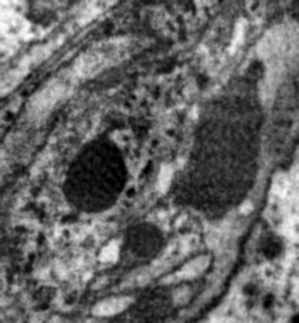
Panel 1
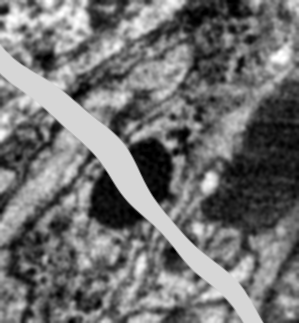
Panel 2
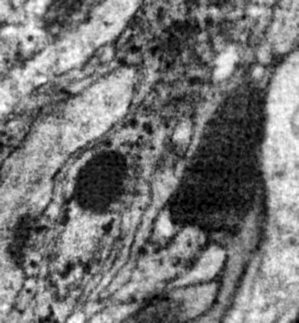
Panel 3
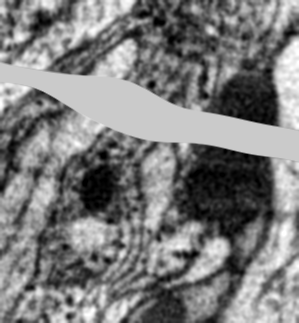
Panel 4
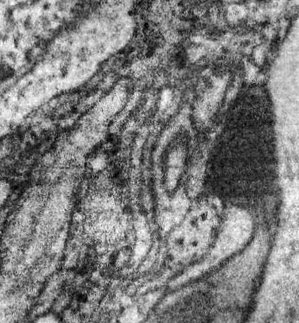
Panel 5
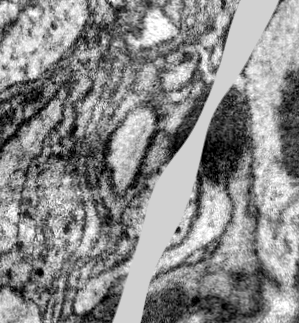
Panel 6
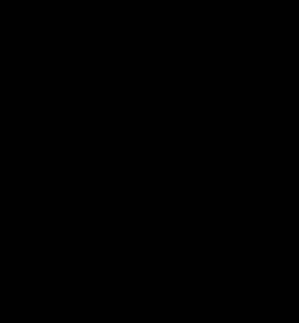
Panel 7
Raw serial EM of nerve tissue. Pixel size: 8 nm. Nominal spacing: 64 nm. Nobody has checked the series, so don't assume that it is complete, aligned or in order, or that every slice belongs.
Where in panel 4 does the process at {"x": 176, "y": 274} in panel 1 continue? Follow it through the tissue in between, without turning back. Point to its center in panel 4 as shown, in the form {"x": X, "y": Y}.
{"x": 214, "y": 255}

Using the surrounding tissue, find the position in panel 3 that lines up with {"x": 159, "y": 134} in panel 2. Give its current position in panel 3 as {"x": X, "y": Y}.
{"x": 120, "y": 145}

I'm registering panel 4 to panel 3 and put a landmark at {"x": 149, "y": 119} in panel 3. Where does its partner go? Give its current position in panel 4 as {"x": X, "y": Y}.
{"x": 162, "y": 79}

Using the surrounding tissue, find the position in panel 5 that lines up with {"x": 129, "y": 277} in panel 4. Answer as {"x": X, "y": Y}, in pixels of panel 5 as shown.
{"x": 148, "y": 277}

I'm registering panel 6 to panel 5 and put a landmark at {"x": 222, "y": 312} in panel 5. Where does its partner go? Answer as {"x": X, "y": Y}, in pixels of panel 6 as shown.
{"x": 200, "y": 298}

